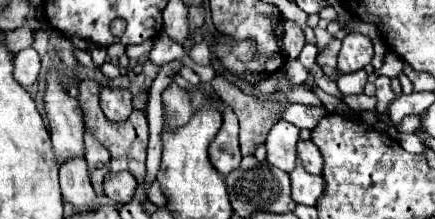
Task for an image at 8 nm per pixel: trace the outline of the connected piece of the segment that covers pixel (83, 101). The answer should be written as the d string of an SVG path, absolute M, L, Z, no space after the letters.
M83 80L79 82L79 106L83 110L83 118L85 118L85 126L87 130L109 150L111 154L111 162L109 162L109 172L121 172L121 170L129 170L137 182L143 182L145 176L145 152L147 152L147 140L149 140L149 128L147 128L147 118L141 110L133 110L131 116L123 122L111 122L107 120L107 116L103 114L101 106L99 106L99 92L101 92L101 84L95 80Z

